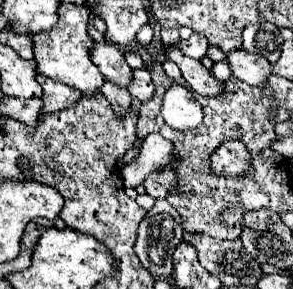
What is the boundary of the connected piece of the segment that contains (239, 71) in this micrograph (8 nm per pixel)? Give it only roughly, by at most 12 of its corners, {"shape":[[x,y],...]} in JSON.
{"shape":[[244,49],[230,53],[232,75],[252,87],[264,87],[272,63]]}

